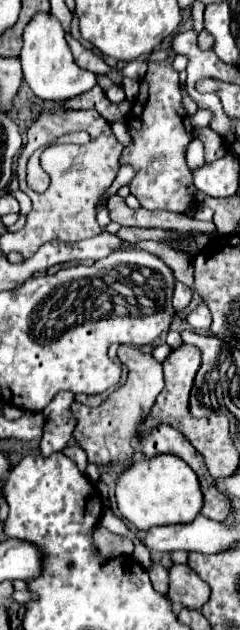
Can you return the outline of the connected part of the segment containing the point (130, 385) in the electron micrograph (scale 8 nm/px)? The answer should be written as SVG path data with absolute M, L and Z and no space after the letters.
M133 346L119 348L119 360L127 366L129 376L123 386L113 390L103 404L97 408L83 406L79 402L71 404L71 412L77 418L73 430L73 440L87 452L89 462L95 466L107 466L113 462L131 462L133 460L133 442L141 438L141 426L153 408L157 394L163 390L163 368L151 356L143 354Z

